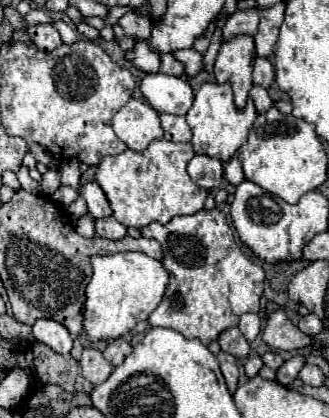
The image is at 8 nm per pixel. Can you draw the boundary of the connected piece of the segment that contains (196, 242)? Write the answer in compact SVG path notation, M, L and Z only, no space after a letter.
M202 209L196 215L172 217L166 225L154 221L142 227L140 233L162 245L162 265L170 273L166 293L148 317L152 327L170 327L186 339L200 339L204 345L210 345L222 331L236 327L244 313L260 311L264 269L244 255L222 211Z

